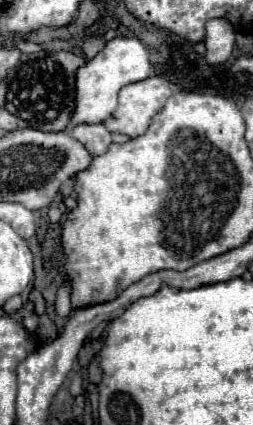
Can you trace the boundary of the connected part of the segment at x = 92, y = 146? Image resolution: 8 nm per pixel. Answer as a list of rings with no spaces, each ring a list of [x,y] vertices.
[[[81,123],[81,125],[75,125],[71,129],[71,135],[81,141],[87,151],[91,155],[101,155],[107,151],[107,147],[111,145],[111,133],[105,129],[103,123],[95,123],[95,125],[87,125],[87,123]]]

